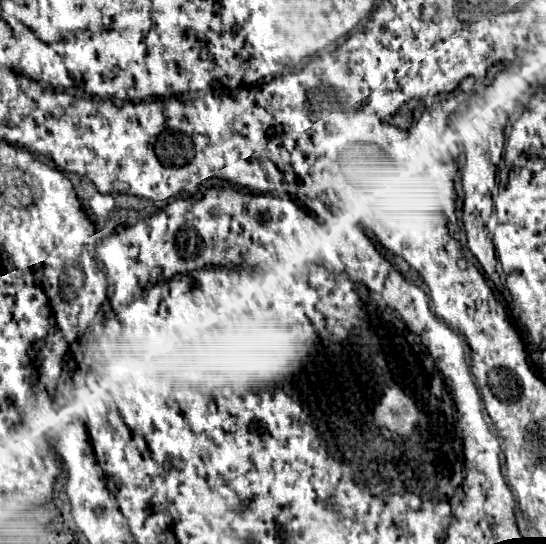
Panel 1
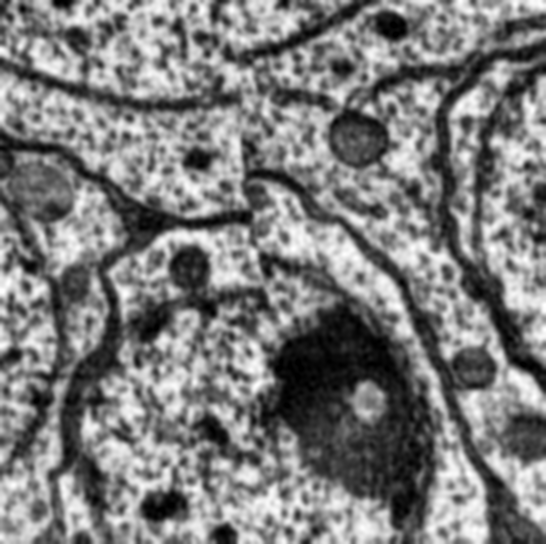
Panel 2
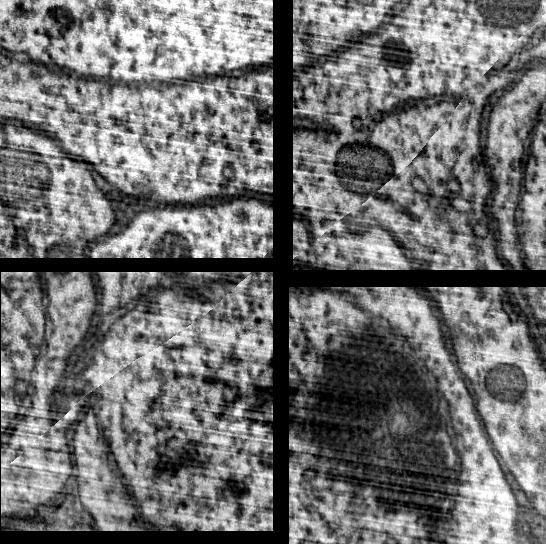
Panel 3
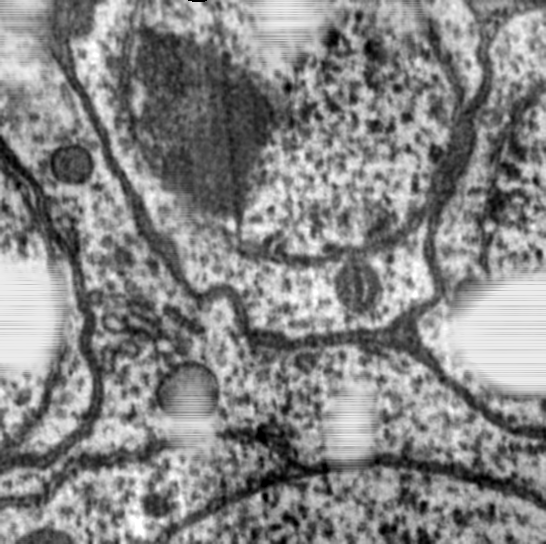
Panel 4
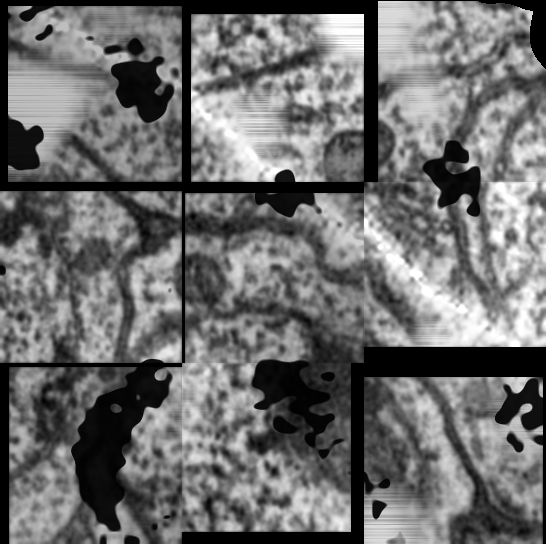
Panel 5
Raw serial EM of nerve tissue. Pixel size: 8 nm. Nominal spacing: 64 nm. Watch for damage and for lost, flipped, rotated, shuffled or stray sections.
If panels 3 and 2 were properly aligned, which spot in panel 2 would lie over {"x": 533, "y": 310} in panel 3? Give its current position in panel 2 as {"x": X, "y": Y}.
{"x": 499, "y": 291}

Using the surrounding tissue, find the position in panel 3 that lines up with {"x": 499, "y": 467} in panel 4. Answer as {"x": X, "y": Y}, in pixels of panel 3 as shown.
{"x": 31, "y": 77}

